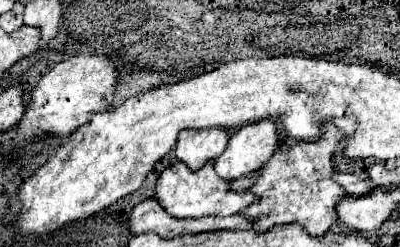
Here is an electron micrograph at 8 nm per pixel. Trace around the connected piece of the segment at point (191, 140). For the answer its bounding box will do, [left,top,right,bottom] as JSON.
[175,128,229,172]

